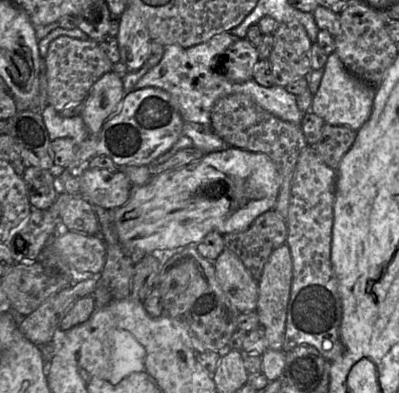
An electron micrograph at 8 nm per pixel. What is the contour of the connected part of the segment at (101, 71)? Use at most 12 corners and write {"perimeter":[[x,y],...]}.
{"perimeter":[[60,36],[45,58],[48,104],[84,102],[112,62],[94,40]]}

